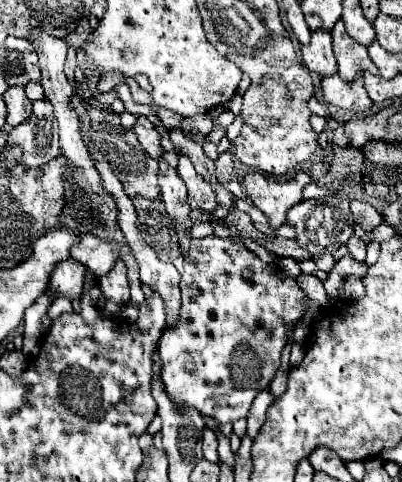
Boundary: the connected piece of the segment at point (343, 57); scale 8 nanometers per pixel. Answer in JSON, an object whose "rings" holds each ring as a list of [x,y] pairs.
{"rings":[[[338,21],[336,27],[332,29],[332,39],[334,39],[334,51],[336,51],[336,59],[338,59],[340,77],[344,81],[350,83],[364,71],[376,73],[376,65],[372,65],[372,59],[368,57],[368,49],[364,49],[364,45],[356,43],[356,41],[352,41],[352,37],[348,37],[342,21]]]}

